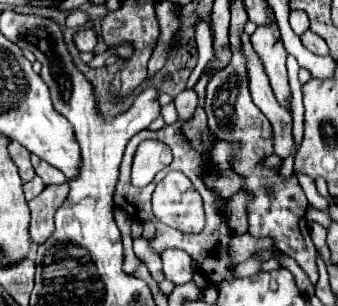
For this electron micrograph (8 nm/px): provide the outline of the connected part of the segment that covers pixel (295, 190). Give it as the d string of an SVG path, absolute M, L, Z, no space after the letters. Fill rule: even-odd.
M230 26L230 52L232 58L228 66L216 70L210 76L210 82L206 86L206 100L204 100L204 110L208 114L208 126L214 130L214 134L220 140L228 142L242 142L242 150L234 156L232 168L240 176L246 178L244 188L254 194L254 200L248 204L248 222L250 228L248 232L252 236L270 236L274 238L274 246L284 252L286 256L294 258L302 270L308 274L312 284L318 280L318 270L316 270L316 248L310 240L310 228L306 218L306 208L308 200L298 184L298 180L292 176L292 180L284 180L278 170L264 168L258 162L266 156L270 156L272 150L272 126L268 118L254 106L248 90L248 78L246 78L246 56L242 54L242 36L244 26Z

